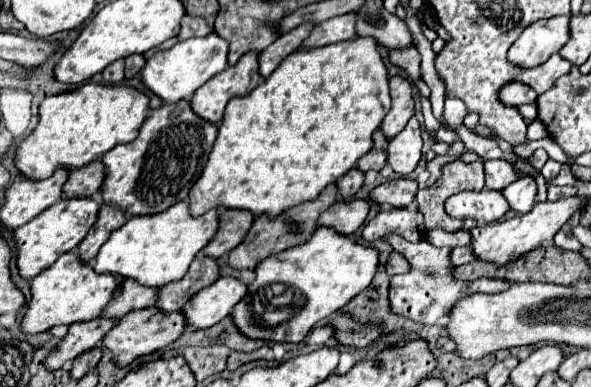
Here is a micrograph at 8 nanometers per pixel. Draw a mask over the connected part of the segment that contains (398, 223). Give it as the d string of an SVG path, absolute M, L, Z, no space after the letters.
M389 207L377 213L363 229L365 241L381 239L389 233L399 233L407 241L419 241L425 237L423 215L411 207Z

